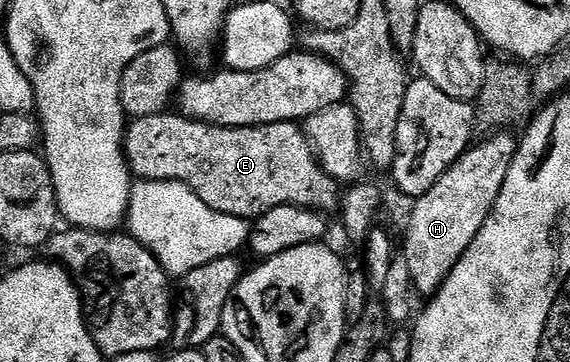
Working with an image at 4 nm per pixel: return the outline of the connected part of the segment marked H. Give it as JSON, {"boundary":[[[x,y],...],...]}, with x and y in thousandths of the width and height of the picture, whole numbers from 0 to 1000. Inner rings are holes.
{"boundary":[[[865,365],[851,378],[858,381],[847,384],[839,403],[837,395],[825,401],[807,442],[791,453],[791,464],[784,464],[784,475],[770,486],[770,497],[747,536],[723,561],[725,583],[718,591],[718,627],[711,635],[707,707],[714,718],[714,740],[721,740],[725,798],[733,815],[758,818],[767,809],[777,773],[784,773],[791,740],[805,729],[812,696],[826,685],[826,663],[840,652],[840,630],[847,630],[854,597],[865,580],[868,552],[882,519],[882,497],[889,497],[889,475],[907,428],[909,384],[893,365]]]}

